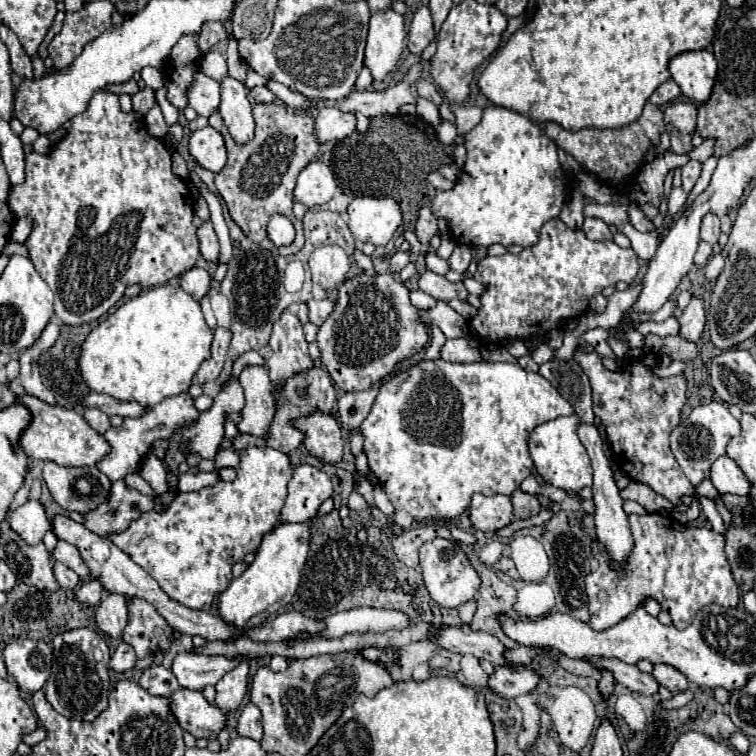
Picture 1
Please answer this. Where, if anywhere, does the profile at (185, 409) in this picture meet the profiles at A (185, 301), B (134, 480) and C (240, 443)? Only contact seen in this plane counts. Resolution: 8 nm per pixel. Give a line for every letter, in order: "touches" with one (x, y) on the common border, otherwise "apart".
A: touches (165, 398)
B: touches (129, 474)
C: apart

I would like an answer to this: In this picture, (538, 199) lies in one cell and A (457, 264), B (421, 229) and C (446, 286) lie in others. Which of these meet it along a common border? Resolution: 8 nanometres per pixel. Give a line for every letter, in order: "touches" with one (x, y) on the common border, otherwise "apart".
A: touches (465, 244)
B: touches (432, 212)
C: apart

